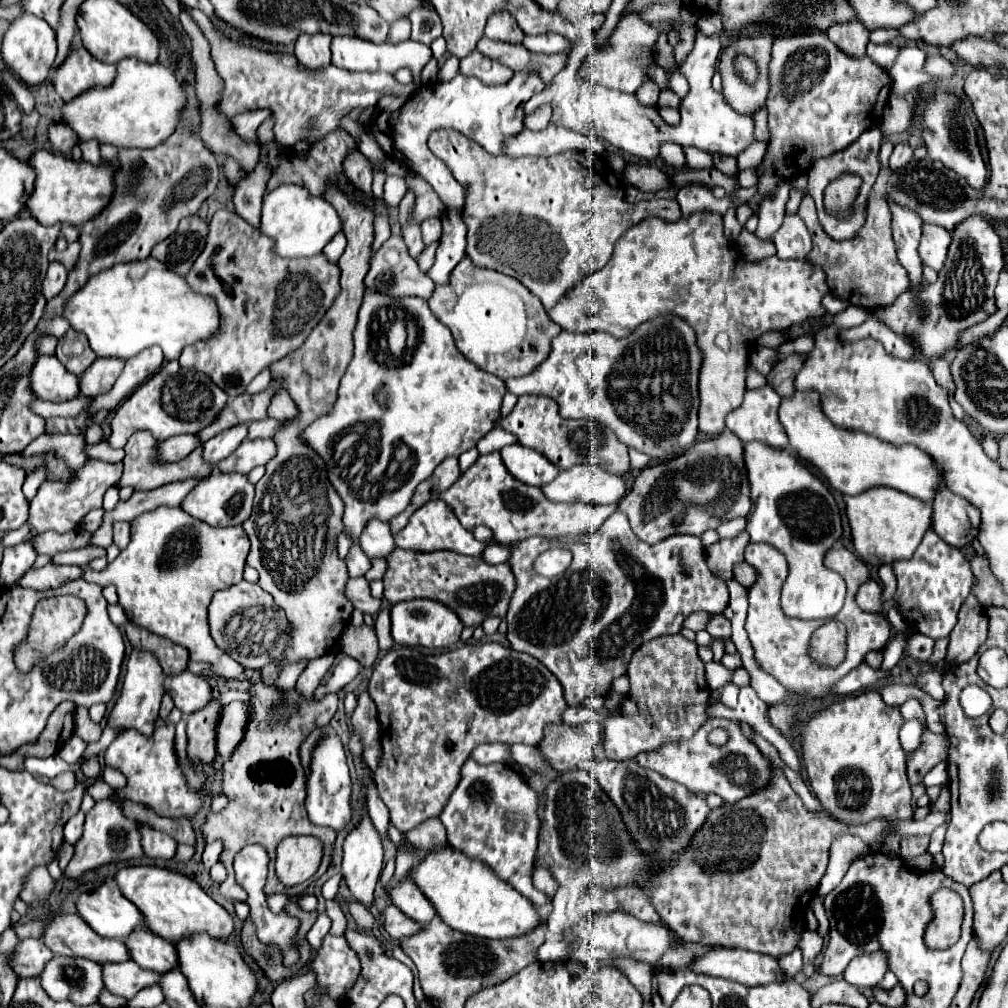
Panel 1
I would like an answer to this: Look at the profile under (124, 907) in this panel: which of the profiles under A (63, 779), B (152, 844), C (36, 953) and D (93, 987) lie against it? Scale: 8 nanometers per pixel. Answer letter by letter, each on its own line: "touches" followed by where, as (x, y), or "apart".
A: apart
B: apart
C: apart
D: apart

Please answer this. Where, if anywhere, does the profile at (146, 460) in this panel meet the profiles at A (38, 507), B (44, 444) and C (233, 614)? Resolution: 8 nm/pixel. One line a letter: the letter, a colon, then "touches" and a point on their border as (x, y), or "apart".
A: touches (121, 474)
B: apart
C: apart

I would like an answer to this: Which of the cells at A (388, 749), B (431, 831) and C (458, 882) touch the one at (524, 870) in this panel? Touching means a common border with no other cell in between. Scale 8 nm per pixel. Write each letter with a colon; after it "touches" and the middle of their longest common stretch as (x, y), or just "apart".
A: touches (455, 787)
B: touches (444, 828)
C: touches (493, 872)

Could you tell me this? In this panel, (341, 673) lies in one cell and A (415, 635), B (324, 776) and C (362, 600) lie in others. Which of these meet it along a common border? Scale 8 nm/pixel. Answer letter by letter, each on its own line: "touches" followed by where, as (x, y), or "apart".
A: apart
B: apart
C: apart

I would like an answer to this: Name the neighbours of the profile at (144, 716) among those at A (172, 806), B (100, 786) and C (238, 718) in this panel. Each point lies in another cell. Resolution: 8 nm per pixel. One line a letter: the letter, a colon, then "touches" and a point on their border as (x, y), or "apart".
A: touches (141, 732)
B: apart
C: apart

